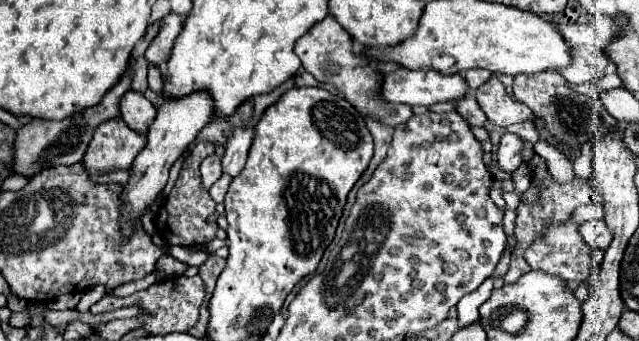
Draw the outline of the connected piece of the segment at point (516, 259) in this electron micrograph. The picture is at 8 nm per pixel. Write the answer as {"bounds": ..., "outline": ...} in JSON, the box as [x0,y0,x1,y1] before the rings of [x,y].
{"bounds":[504,178,602,282],"outline":[[[546,178],[542,184],[540,184],[540,198],[538,202],[534,204],[528,204],[528,202],[520,202],[516,206],[516,228],[514,228],[514,236],[516,236],[516,246],[510,254],[510,268],[508,272],[504,274],[504,282],[516,282],[522,274],[526,274],[530,270],[528,262],[524,260],[524,248],[528,248],[528,244],[532,244],[532,240],[536,238],[536,234],[544,228],[544,224],[548,222],[564,222],[572,210],[576,210],[578,206],[582,204],[598,204],[602,206],[602,196],[588,184],[588,180],[582,180],[582,178],[576,178],[572,182],[566,182],[566,184],[558,184],[554,178]]]}

